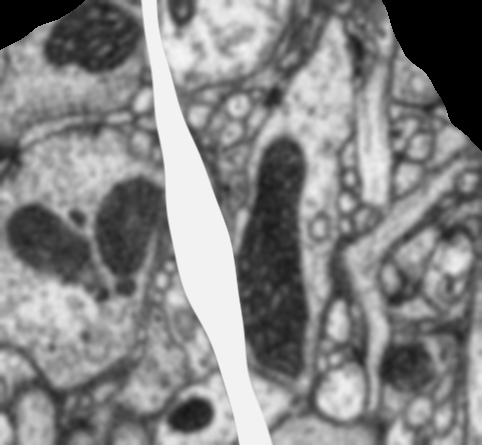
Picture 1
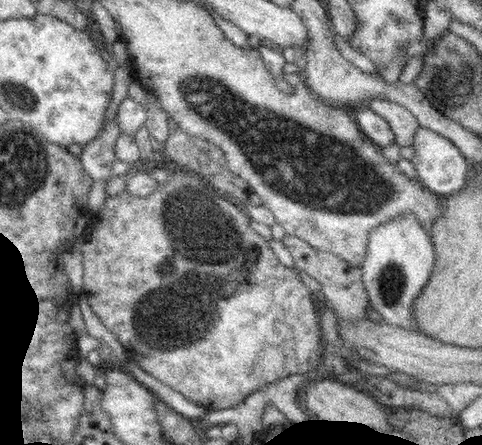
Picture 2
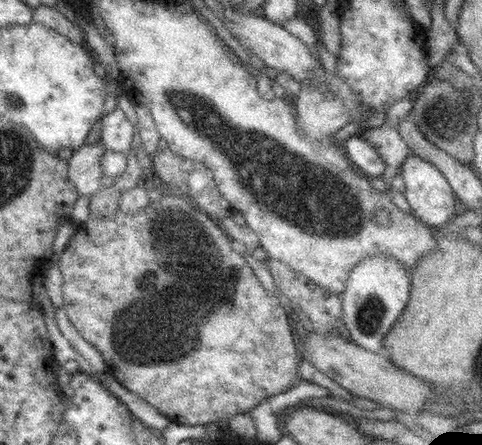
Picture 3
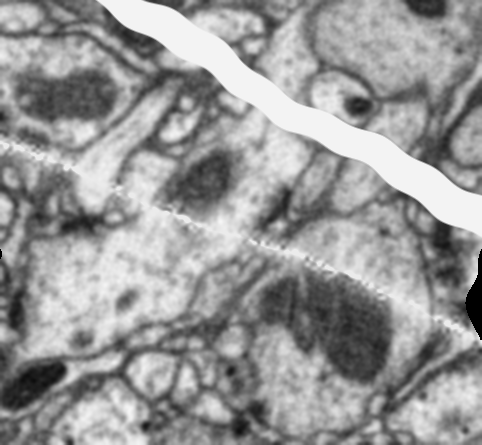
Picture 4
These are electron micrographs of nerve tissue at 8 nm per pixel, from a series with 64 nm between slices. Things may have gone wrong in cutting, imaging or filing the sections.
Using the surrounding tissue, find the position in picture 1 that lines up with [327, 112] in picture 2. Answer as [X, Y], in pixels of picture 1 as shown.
[319, 276]

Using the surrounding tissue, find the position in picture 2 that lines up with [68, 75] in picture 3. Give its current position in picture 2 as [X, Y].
[74, 65]

